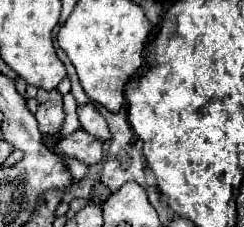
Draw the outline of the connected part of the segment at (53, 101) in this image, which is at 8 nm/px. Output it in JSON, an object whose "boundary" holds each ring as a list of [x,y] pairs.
{"boundary":[[[39,90],[37,92],[37,112],[35,118],[39,122],[39,130],[43,134],[59,134],[63,120],[65,120],[65,110],[63,110],[63,98],[59,90]]]}

